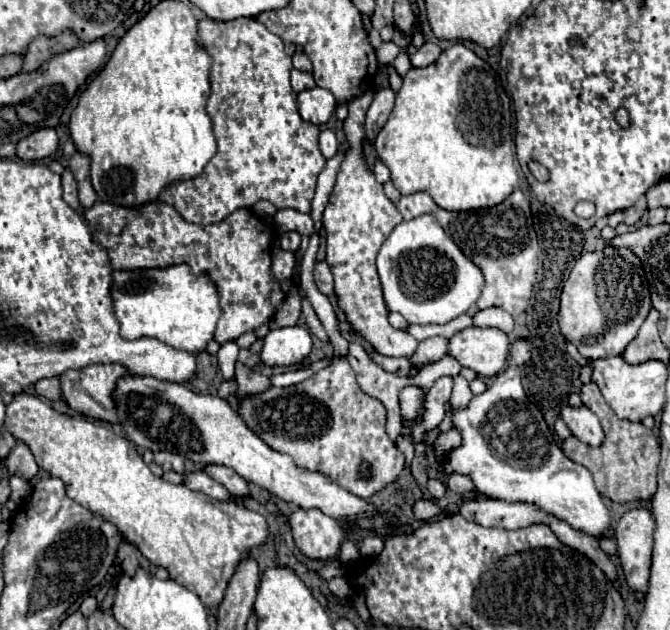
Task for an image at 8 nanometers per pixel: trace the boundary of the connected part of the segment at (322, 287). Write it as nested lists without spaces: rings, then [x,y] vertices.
[[[315,262],[315,268],[313,268],[313,278],[315,278],[315,284],[319,288],[321,294],[333,298],[333,276],[331,276],[331,270],[327,266],[327,262]]]

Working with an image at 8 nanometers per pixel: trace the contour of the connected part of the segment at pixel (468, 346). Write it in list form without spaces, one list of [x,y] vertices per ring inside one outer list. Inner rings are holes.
[[[471,326],[471,328],[465,328],[465,330],[461,330],[449,338],[447,356],[453,356],[461,366],[475,370],[479,376],[491,378],[503,370],[503,364],[507,358],[507,348],[509,348],[509,338],[505,332],[501,332],[497,328],[475,328],[475,326]]]

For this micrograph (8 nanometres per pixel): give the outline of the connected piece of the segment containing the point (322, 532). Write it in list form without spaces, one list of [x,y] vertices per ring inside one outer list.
[[[297,508],[289,516],[289,524],[295,544],[305,556],[327,560],[339,552],[343,530],[331,516],[325,516],[321,510]]]

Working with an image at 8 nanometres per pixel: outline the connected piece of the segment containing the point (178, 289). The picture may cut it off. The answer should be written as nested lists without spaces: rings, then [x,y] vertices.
[[[187,264],[147,270],[117,270],[113,274],[111,296],[115,302],[115,314],[121,322],[121,336],[125,340],[149,336],[189,354],[205,352],[209,340],[215,336],[217,320],[223,314],[219,290],[209,276],[209,272],[193,274]]]

